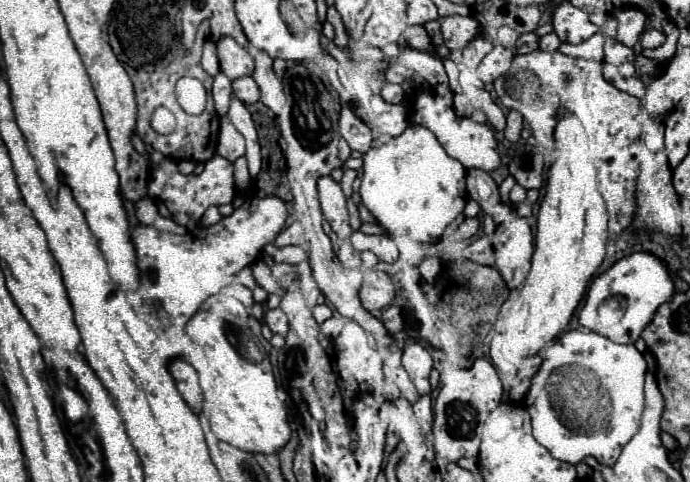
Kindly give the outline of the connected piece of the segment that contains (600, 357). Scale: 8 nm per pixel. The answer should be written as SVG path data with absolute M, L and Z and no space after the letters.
M573 329L565 331L555 339L555 343L545 347L545 361L539 373L531 381L527 393L527 411L533 421L533 437L549 449L549 453L571 465L577 465L587 455L595 457L601 465L613 465L625 447L625 443L637 433L641 413L645 407L643 383L645 383L647 363L635 345L619 345L611 339L587 331Z

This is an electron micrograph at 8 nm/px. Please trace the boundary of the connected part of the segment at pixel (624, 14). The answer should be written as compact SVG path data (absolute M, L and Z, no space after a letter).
M623 7L621 11L615 13L617 21L619 21L619 27L617 27L617 35L615 39L627 47L633 47L643 29L645 29L645 23L647 23L647 15L639 9L633 9L633 7Z

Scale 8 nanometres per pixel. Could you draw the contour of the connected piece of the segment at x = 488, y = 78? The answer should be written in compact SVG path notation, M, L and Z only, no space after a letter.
M495 43L493 49L491 49L491 53L485 55L483 61L479 63L477 77L483 83L493 83L497 77L501 77L503 73L509 71L511 61L513 61L513 51L511 49L505 49L499 43Z

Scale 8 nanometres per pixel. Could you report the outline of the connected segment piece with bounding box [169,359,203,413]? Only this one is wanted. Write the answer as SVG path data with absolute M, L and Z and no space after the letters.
M183 359L171 361L169 369L171 369L171 375L177 381L177 389L183 395L183 399L191 405L191 409L195 413L199 413L201 405L203 405L203 391L199 387L199 375L197 375L197 371L187 361L183 361Z

